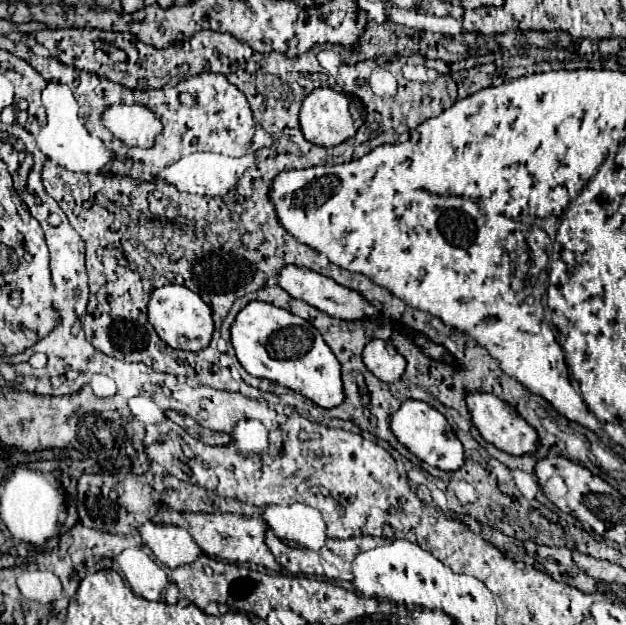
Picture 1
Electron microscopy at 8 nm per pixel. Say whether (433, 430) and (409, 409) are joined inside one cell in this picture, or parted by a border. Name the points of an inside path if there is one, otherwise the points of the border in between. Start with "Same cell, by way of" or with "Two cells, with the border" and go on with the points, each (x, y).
Same cell, by way of (420, 423)

